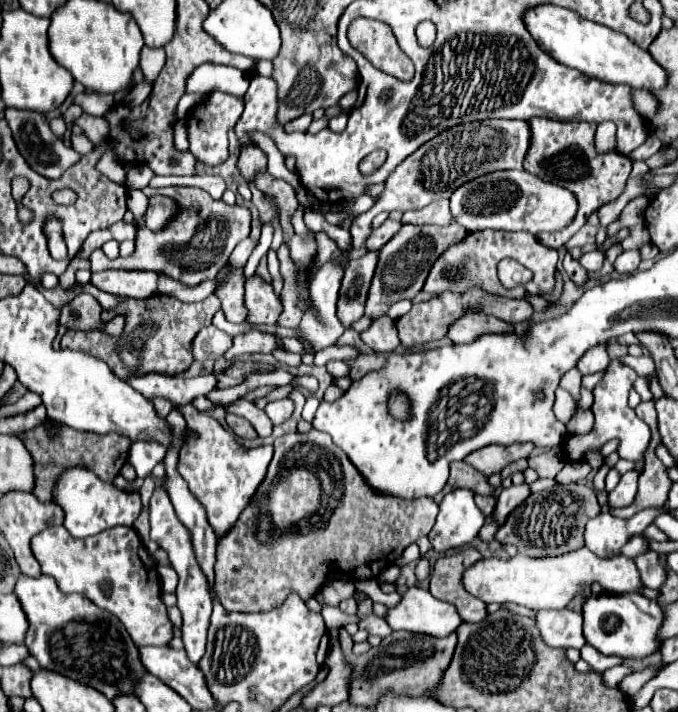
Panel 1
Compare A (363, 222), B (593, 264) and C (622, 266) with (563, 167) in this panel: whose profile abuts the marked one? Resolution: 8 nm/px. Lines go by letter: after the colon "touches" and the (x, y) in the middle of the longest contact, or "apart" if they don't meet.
A: touches (530, 143)
B: apart
C: apart

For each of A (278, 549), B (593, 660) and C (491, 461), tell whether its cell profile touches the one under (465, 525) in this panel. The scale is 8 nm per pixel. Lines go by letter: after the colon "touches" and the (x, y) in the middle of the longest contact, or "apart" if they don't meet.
A: touches (435, 520)
B: apart
C: apart

